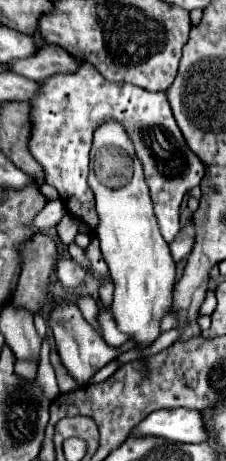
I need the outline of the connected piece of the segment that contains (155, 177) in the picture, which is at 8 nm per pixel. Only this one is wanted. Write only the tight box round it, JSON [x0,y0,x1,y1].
[30,62,204,280]

